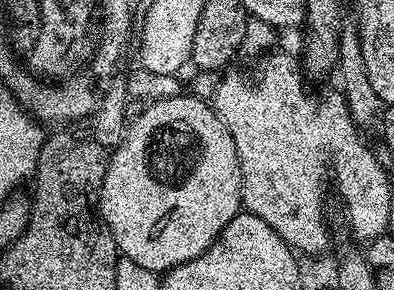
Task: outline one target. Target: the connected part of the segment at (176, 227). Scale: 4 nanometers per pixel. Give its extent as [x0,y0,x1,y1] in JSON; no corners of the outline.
[97,93,243,273]

